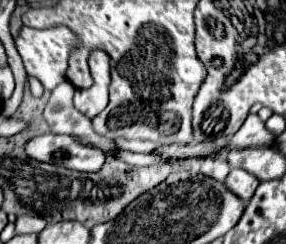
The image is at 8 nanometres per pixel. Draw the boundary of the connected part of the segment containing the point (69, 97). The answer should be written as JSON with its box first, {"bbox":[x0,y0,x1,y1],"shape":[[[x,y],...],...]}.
{"bbox":[43,81,117,151],"shape":[[[63,81],[61,85],[57,85],[53,89],[51,99],[49,99],[49,103],[43,111],[43,117],[47,119],[51,131],[53,133],[67,133],[67,135],[87,137],[95,147],[99,147],[103,151],[115,149],[117,145],[109,139],[99,137],[93,131],[91,121],[73,107],[73,93],[75,93],[75,87],[67,81]]]}

